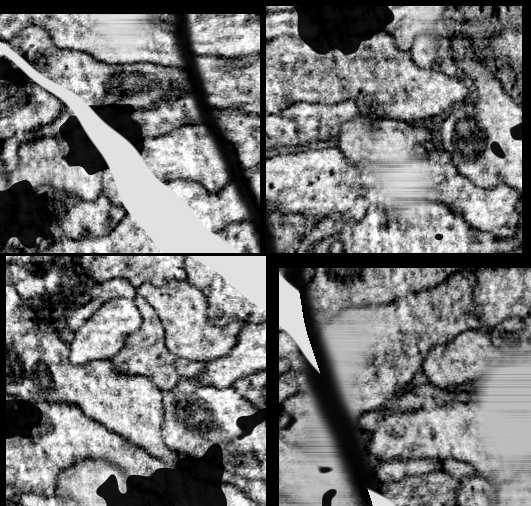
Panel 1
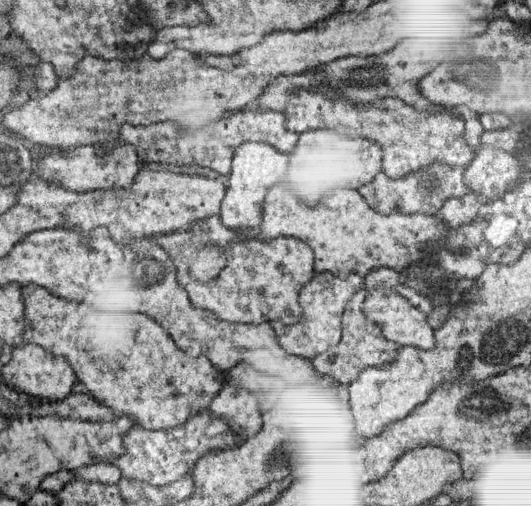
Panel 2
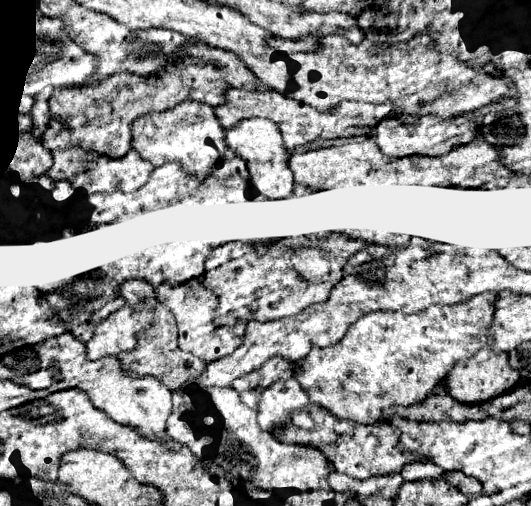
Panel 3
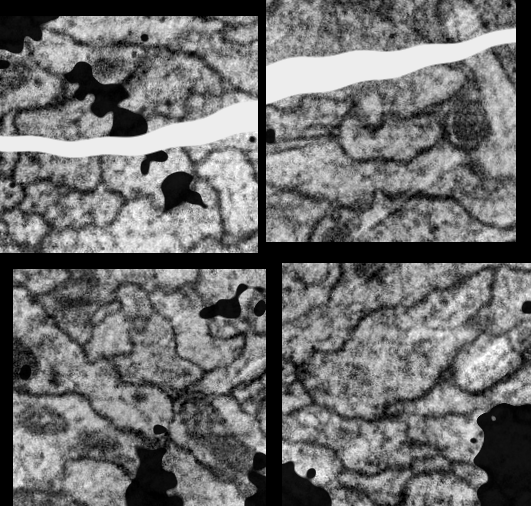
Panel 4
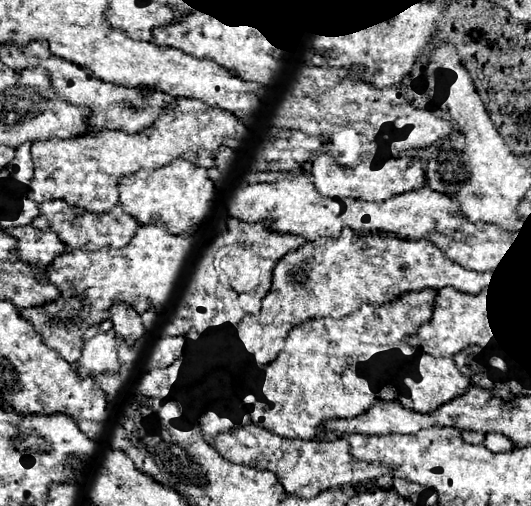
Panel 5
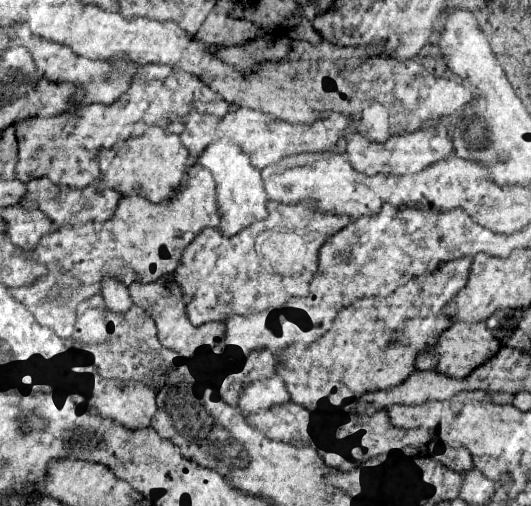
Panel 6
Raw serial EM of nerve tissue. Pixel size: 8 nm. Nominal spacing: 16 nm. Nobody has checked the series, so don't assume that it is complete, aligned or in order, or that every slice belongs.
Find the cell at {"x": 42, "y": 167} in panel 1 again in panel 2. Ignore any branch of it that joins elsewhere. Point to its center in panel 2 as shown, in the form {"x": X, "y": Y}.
{"x": 411, "y": 141}

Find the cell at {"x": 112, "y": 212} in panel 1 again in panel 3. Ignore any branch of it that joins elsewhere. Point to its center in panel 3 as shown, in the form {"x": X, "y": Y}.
{"x": 88, "y": 174}

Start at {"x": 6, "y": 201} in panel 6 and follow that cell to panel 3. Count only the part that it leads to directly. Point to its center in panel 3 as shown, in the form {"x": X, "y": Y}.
{"x": 26, "y": 159}

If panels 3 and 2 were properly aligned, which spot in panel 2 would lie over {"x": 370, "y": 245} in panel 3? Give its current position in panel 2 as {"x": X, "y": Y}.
{"x": 148, "y": 239}

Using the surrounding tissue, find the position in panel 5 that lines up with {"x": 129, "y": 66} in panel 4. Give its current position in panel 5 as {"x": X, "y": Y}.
{"x": 158, "y": 112}

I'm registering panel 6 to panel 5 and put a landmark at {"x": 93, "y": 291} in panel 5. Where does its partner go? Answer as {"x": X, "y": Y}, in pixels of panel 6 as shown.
{"x": 81, "y": 265}

